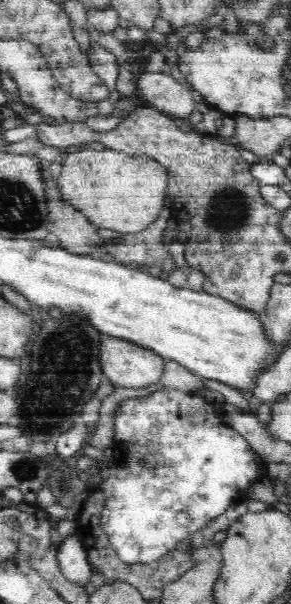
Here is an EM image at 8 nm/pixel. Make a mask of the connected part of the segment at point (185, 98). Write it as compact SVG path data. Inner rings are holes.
M144 72L138 78L142 101L168 115L186 118L196 106L191 91L186 90L171 75L161 72Z

